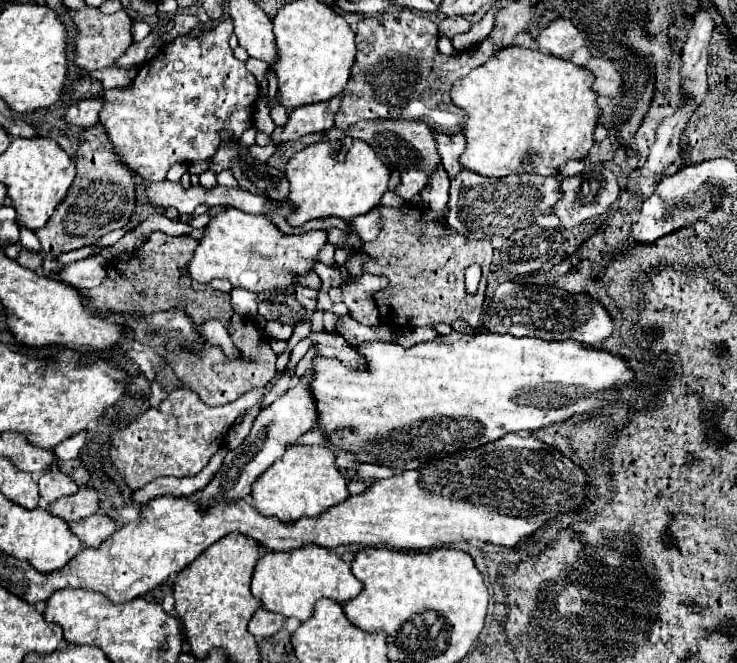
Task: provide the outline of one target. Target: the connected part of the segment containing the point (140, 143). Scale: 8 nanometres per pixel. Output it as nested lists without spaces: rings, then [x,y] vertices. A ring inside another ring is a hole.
[[[228,18],[208,28],[200,38],[178,36],[162,46],[158,56],[142,64],[134,82],[126,90],[108,90],[104,94],[106,104],[100,112],[100,124],[106,128],[114,152],[144,180],[164,180],[166,172],[176,162],[192,166],[202,160],[212,160],[216,150],[224,144],[220,132],[228,132],[232,140],[240,140],[242,132],[254,124],[254,104],[260,98],[260,88],[244,62],[236,60],[228,46],[228,38],[233,32],[234,24]]]

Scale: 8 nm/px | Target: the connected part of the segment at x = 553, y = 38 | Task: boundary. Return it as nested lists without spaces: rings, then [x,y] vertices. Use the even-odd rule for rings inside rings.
[[[556,18],[538,34],[538,48],[542,52],[550,52],[552,56],[570,58],[574,50],[586,44],[586,32],[578,30],[570,20]]]

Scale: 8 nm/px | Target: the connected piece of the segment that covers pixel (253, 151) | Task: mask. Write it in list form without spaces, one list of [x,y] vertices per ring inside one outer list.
[[[269,144],[261,147],[259,145],[253,145],[249,148],[249,153],[253,158],[260,160],[263,163],[267,163],[268,159],[277,151],[278,146]]]

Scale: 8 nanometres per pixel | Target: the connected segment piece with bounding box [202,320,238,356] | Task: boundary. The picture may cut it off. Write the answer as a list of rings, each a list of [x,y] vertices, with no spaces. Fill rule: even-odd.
[[[218,320],[206,322],[206,324],[202,326],[202,336],[204,336],[204,340],[206,340],[208,344],[218,344],[218,346],[226,352],[226,356],[236,356],[236,354],[238,354],[238,350],[234,348],[234,344],[232,344],[232,340],[230,340],[230,334],[228,334],[226,328],[222,326],[222,322],[218,322]]]

